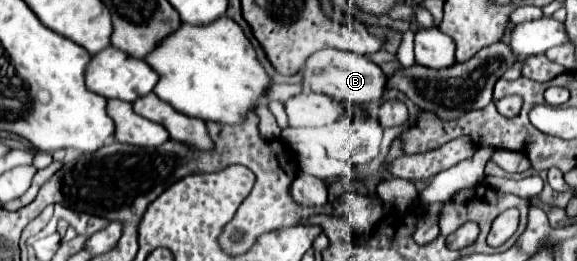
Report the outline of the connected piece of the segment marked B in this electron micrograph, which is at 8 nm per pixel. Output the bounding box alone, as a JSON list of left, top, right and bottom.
[305,50,387,106]

